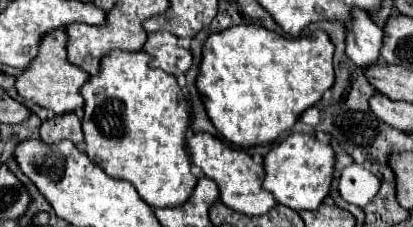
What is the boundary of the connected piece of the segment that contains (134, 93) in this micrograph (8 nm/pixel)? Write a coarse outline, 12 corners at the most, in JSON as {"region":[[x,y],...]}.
{"region":[[147,52],[83,86],[85,152],[155,208],[195,186],[191,102]]}

